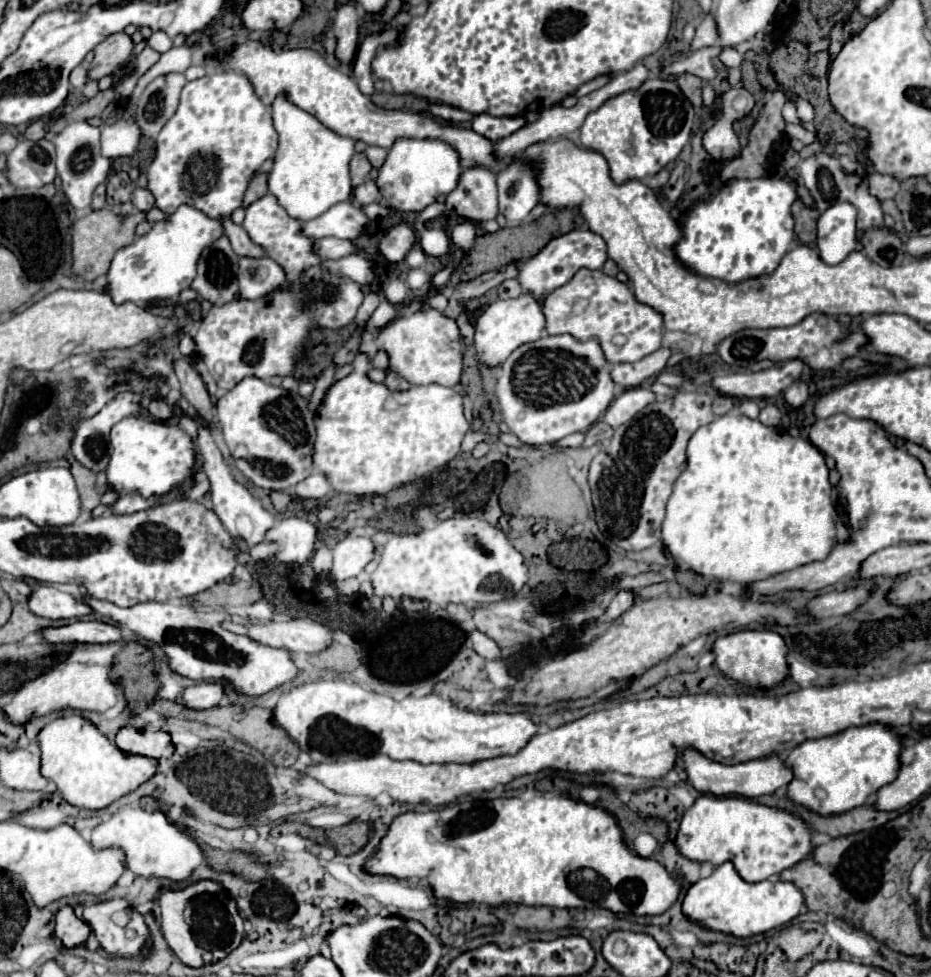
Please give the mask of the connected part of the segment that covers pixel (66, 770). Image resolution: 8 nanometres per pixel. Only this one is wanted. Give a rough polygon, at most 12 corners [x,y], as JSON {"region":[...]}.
{"region":[[75,714],[39,734],[43,776],[69,804],[107,808],[151,780]]}

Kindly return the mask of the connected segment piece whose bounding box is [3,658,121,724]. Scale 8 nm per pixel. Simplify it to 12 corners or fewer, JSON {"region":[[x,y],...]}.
{"region":[[59,664],[3,706],[9,722],[67,708],[105,712],[109,666]]}

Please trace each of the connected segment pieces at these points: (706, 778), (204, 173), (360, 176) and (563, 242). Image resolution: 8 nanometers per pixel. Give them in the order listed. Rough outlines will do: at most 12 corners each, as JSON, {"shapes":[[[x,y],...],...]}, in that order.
{"shapes":[[[697,750],[681,762],[695,790],[757,798],[793,778],[783,760],[725,766]],[[237,70],[187,82],[147,170],[155,206],[231,212],[277,150],[271,108]],[[365,154],[351,160],[351,182],[359,186],[369,178],[371,164]],[[587,228],[547,242],[519,266],[525,292],[553,292],[581,268],[599,270],[607,246]]]}

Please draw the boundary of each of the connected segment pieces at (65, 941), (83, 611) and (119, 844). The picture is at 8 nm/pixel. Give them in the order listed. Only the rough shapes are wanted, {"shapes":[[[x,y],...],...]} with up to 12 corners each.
{"shapes":[[[71,906],[59,910],[55,936],[63,946],[85,944],[89,926]],[[55,586],[35,588],[33,614],[61,620],[91,616],[91,608]],[[125,806],[91,836],[141,878],[187,880],[203,852],[163,812]]]}

